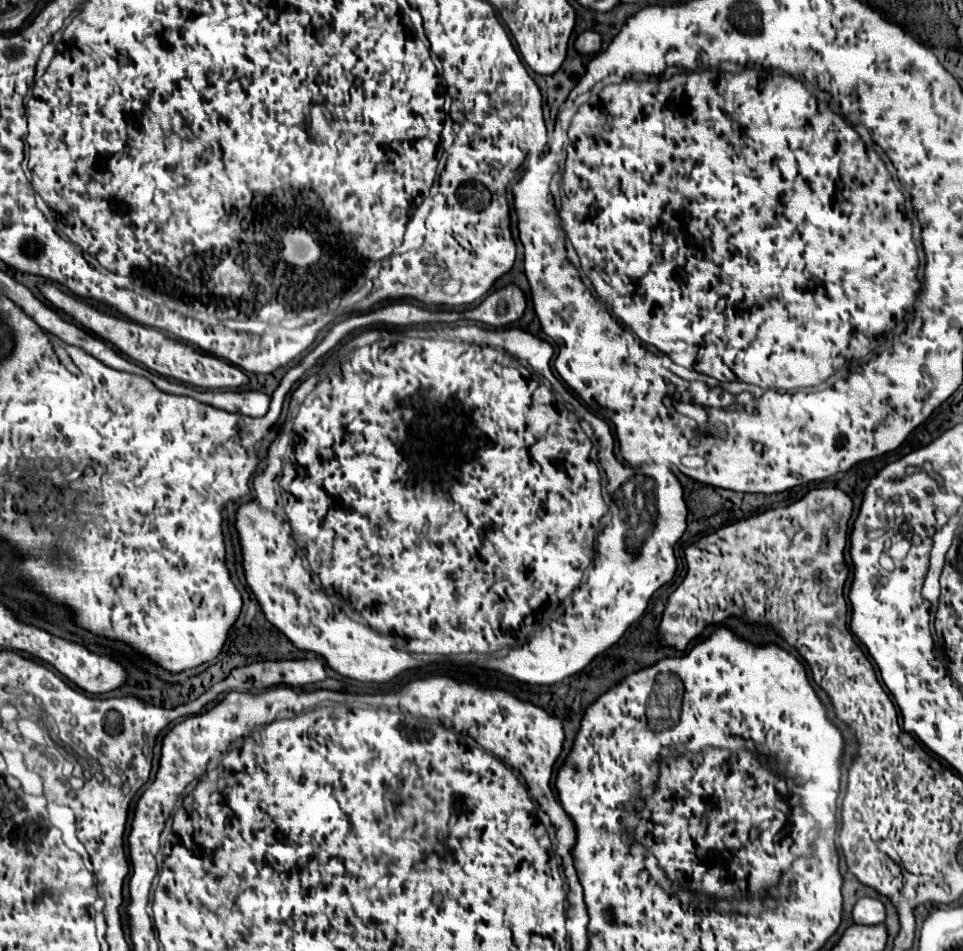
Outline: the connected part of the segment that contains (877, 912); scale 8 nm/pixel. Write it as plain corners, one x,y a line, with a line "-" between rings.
864,897
856,903
854,911
852,911
854,923
862,923
862,925
876,925
876,923
884,923
886,919
886,907
880,899
872,899
872,897

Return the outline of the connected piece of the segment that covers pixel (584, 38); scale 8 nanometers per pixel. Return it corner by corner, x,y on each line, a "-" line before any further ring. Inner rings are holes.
584,31
582,35
578,35
578,39
574,43
576,51
584,53
584,55
600,51
600,45
602,45
602,35
596,31

